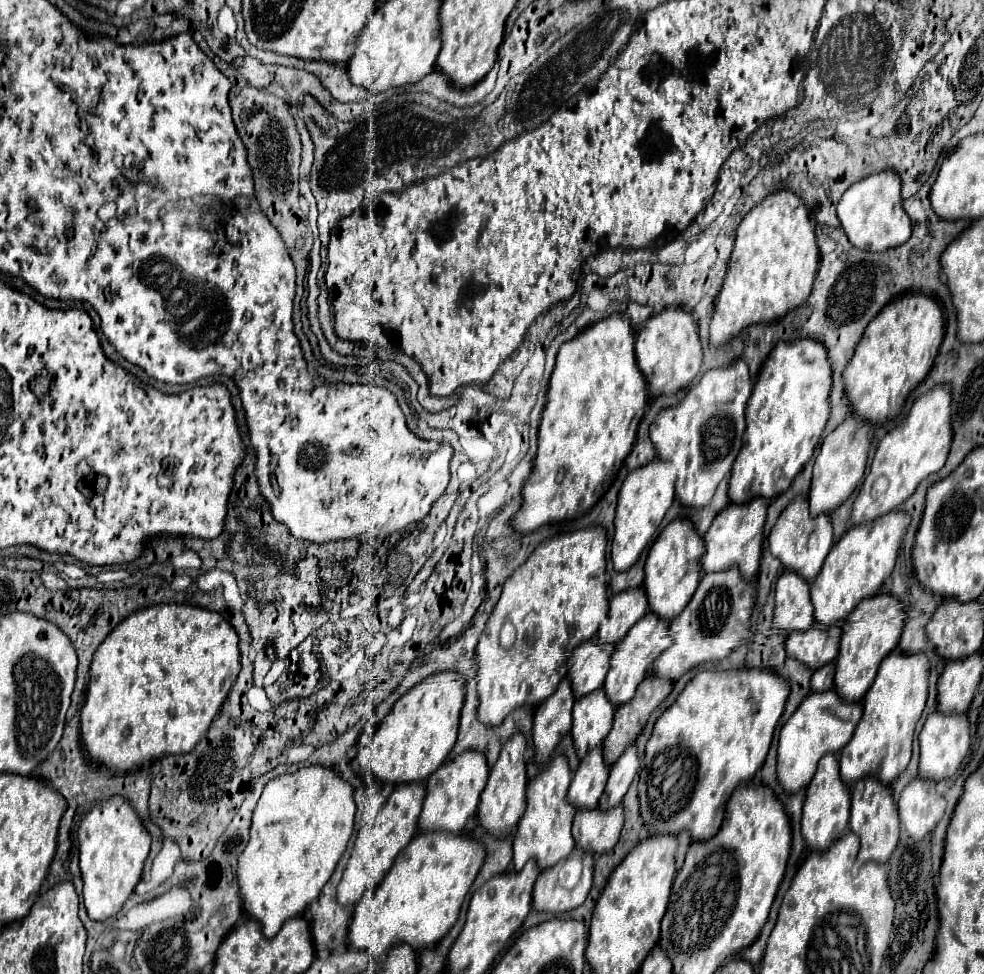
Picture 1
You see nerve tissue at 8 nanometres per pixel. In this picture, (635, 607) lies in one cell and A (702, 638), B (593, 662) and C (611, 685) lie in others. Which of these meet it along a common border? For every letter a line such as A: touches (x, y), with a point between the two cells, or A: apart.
A: apart
B: touches (603, 642)
C: touches (631, 628)

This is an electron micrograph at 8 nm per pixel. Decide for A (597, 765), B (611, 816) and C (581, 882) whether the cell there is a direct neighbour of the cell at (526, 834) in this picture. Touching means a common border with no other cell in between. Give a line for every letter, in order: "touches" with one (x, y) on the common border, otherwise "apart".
A: touches (567, 792)
B: touches (571, 829)
C: touches (558, 862)

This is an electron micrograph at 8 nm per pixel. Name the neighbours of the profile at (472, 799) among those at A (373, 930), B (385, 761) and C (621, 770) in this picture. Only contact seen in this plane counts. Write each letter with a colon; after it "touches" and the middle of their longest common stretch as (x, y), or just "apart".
A: touches (440, 831)
B: touches (436, 769)
C: apart

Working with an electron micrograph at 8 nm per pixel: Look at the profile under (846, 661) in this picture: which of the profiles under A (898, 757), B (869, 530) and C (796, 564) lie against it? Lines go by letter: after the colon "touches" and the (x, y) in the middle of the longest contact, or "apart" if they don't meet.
A: touches (876, 672)
B: touches (859, 602)
C: apart

